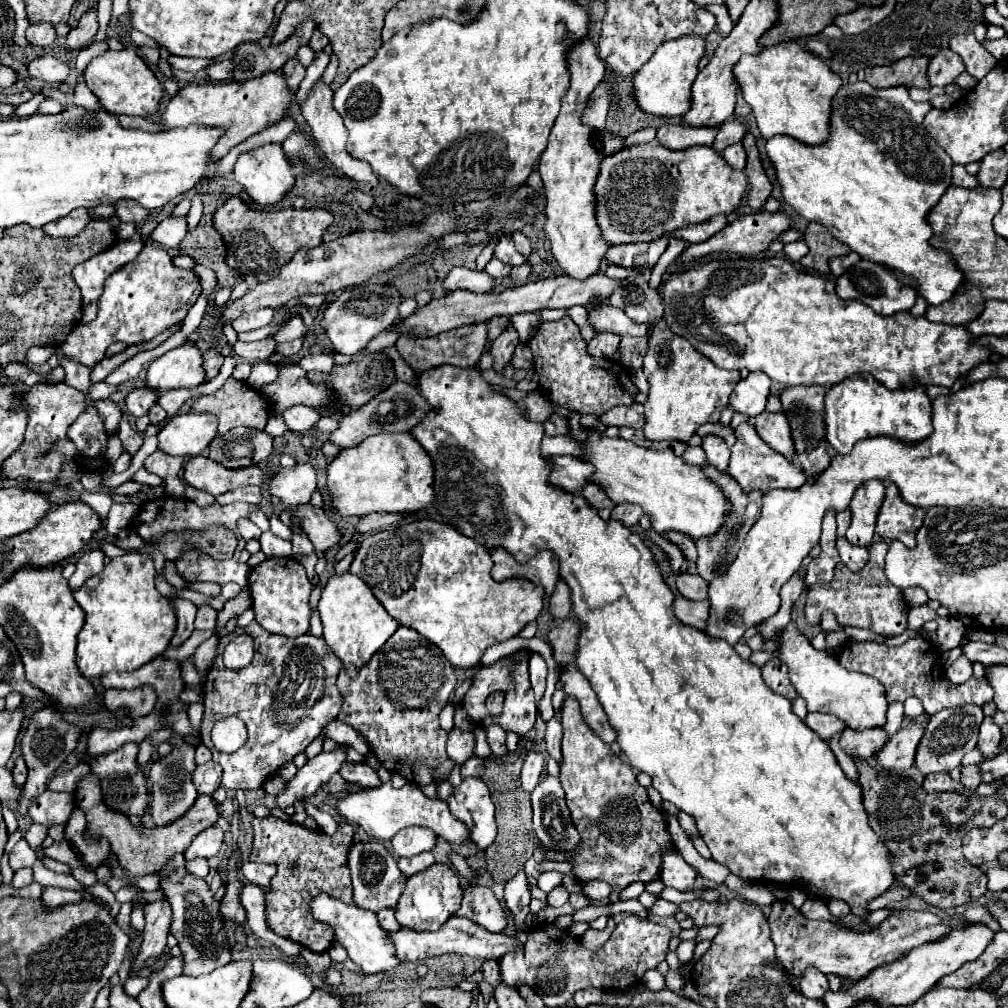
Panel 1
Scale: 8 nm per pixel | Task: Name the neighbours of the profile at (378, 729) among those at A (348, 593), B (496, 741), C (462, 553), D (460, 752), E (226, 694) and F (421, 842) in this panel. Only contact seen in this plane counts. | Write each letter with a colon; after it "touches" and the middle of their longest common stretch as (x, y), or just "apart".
A: touches (373, 653)
B: apart
C: touches (431, 642)
D: touches (447, 751)
E: touches (339, 691)
F: apart

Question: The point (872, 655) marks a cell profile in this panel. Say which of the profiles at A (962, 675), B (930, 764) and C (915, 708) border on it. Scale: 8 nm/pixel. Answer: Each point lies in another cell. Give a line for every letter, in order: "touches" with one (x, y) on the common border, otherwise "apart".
A: touches (963, 683)
B: touches (966, 703)
C: touches (917, 698)

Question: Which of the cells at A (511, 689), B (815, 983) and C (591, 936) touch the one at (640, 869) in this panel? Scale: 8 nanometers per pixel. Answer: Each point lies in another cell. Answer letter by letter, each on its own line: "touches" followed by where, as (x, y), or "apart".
A: apart
B: apart
C: apart

